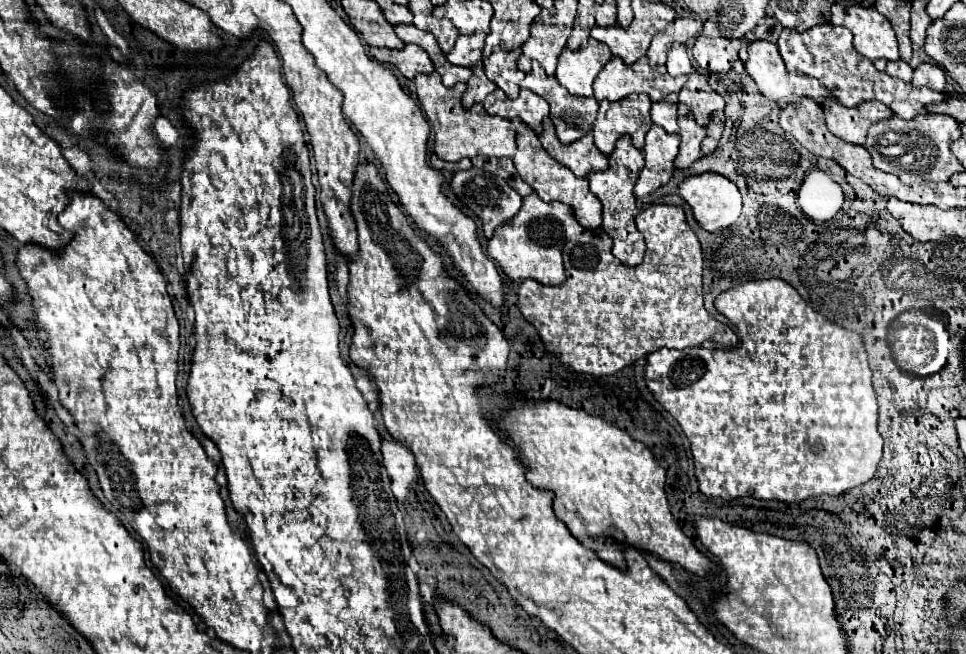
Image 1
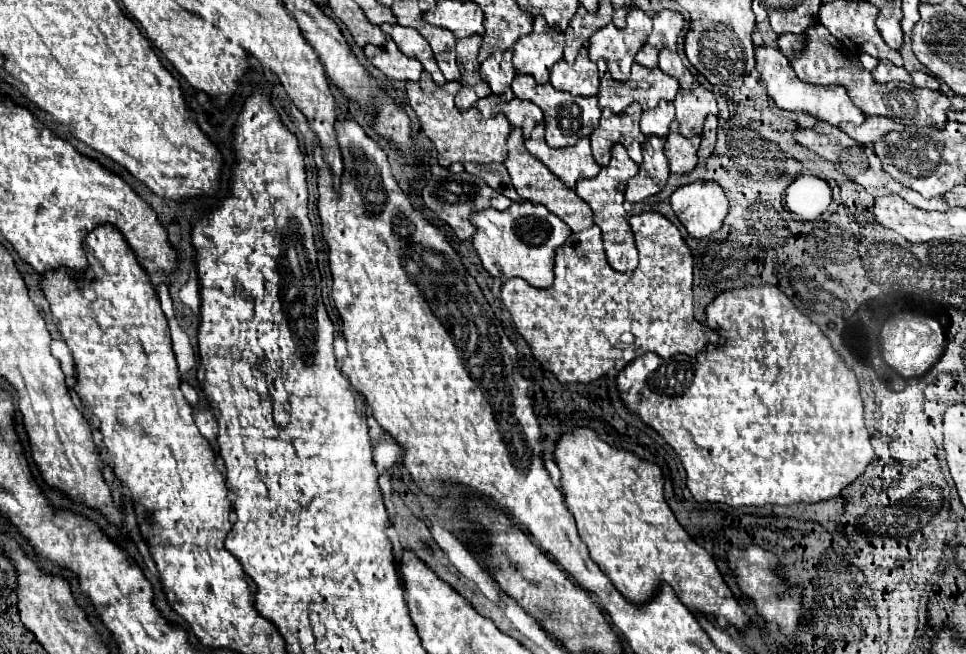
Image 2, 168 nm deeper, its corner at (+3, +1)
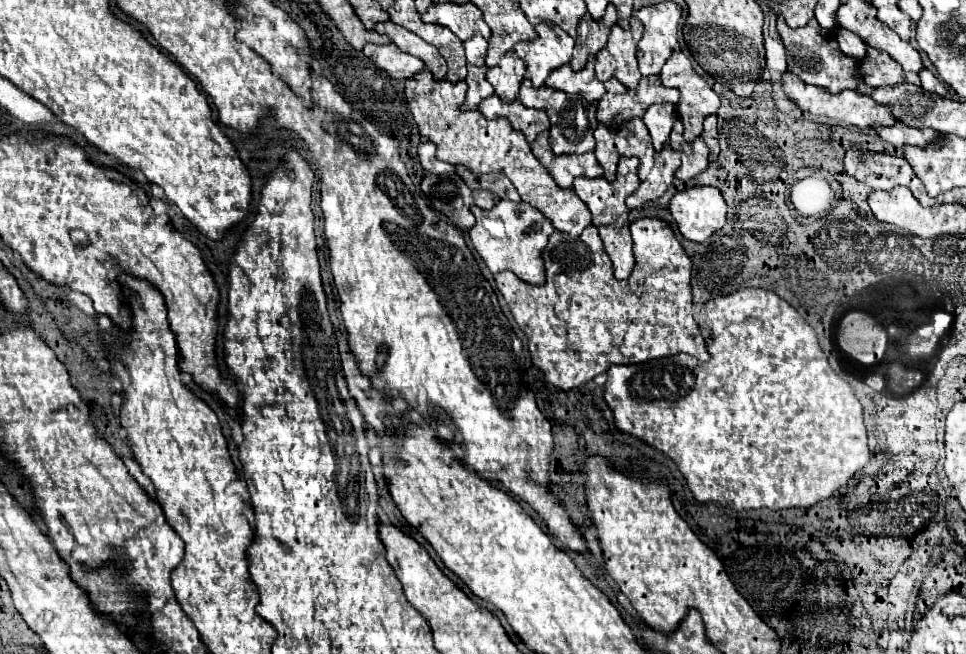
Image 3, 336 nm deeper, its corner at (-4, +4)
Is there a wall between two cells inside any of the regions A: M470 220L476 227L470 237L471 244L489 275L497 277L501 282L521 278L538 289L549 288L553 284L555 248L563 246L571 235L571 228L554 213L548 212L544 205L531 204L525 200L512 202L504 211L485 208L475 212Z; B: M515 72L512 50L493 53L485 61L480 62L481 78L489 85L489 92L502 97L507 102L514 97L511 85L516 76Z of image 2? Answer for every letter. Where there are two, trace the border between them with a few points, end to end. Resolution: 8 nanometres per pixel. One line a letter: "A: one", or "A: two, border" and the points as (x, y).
A: one
B: one

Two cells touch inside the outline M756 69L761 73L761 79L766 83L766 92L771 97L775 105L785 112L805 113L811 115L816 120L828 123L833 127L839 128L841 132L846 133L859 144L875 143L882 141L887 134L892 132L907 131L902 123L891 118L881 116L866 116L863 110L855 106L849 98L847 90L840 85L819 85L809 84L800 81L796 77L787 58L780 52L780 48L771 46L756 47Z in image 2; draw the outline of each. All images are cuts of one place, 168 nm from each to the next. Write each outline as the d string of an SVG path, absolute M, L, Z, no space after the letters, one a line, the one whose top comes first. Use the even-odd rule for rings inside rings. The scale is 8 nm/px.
M771 46L756 47L756 69L761 73L761 79L766 83L766 92L775 105L785 112L805 113L816 120L828 123L833 127L850 123L856 126L866 121L863 110L855 106L849 98L847 90L840 85L809 84L796 77L787 58L780 52L780 48Z
M877 115L866 116L866 121L861 123L861 125L856 126L850 123L844 123L840 124L838 128L841 132L846 133L862 145L882 141L887 134L892 132L907 131L902 123Z

